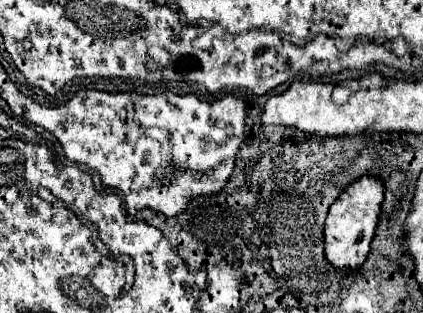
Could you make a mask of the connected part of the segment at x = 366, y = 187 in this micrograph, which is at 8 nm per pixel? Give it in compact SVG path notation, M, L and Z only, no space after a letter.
M357 178L339 198L331 204L325 222L325 258L335 268L357 268L365 262L369 244L375 236L375 226L379 222L379 206L383 202L383 180L381 178Z

